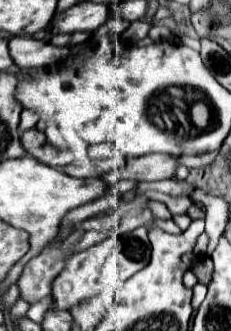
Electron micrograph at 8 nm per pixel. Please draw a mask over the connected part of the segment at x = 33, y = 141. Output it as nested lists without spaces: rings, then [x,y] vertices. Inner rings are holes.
[[[30,129],[30,131],[22,133],[22,147],[26,149],[28,155],[32,155],[34,159],[38,159],[50,167],[64,167],[64,165],[72,163],[72,159],[74,159],[70,151],[54,149],[46,141],[46,135],[40,133],[38,129]]]

